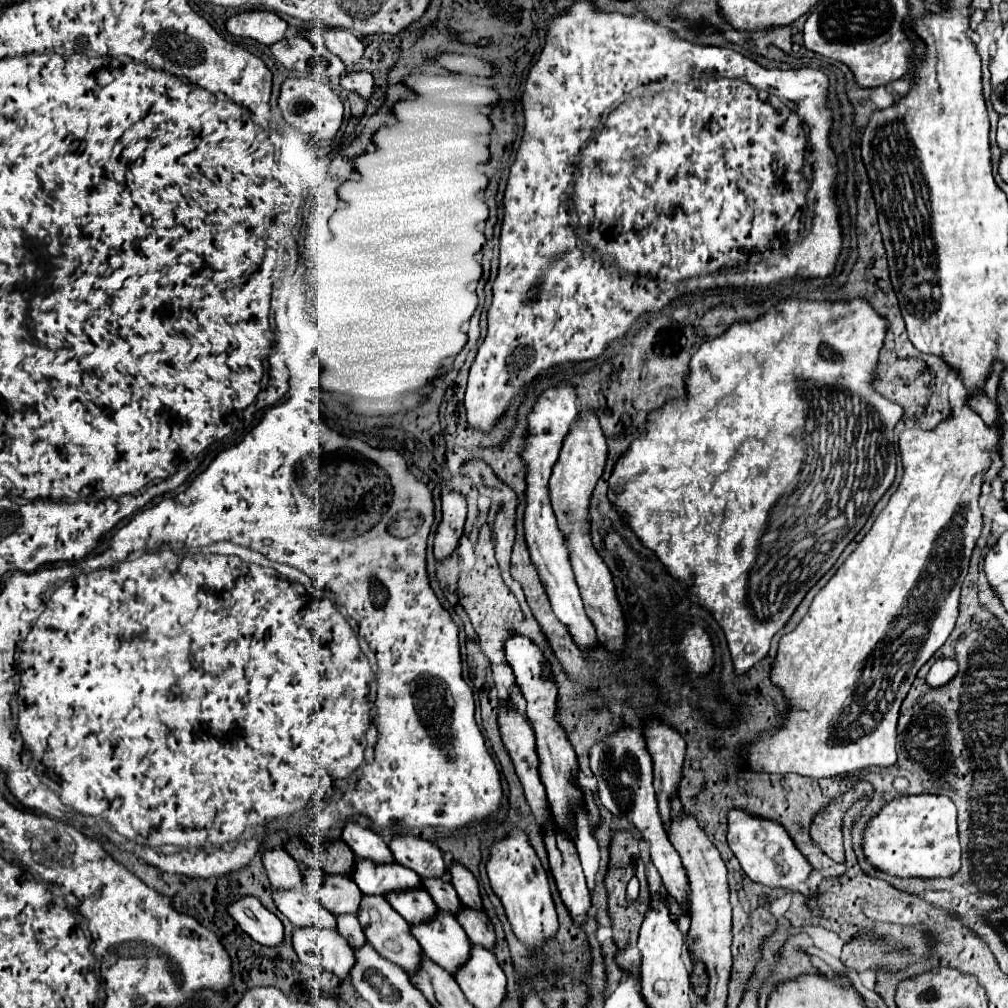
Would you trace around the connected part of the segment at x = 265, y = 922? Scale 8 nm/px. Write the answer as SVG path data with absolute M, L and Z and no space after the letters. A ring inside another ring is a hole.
M245 897L229 905L229 913L245 929L245 933L261 945L279 947L283 943L283 925L281 921L267 911L259 899Z

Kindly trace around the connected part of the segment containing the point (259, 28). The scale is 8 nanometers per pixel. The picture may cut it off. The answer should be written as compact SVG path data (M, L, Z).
M245 11L227 21L227 31L237 37L249 37L263 45L285 39L287 23L271 11Z

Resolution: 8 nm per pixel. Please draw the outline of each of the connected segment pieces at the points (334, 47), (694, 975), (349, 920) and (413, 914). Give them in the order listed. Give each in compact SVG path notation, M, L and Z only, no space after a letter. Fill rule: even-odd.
M313 27L307 33L307 39L311 39L317 45L323 45L325 49L329 49L331 53L335 53L345 65L353 63L359 65L359 61L363 59L363 51L365 45L361 43L361 39L345 29L323 29L323 27Z
M695 963L691 969L691 983L697 995L705 995L705 987L707 987L707 977L705 977L705 969L701 963Z
M339 915L339 917L337 917L337 931L339 931L339 933L349 941L349 945L355 947L355 949L361 949L361 947L367 943L365 933L363 933L363 929L361 929L361 925L359 925L359 919L357 919L355 915Z
M405 891L405 895L393 895L393 899L387 901L395 911L399 911L405 917L409 925L429 923L439 913L437 905L433 903L427 891Z

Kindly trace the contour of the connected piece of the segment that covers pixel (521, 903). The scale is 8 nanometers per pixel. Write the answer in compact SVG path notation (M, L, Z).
M519 829L509 833L501 843L491 847L491 859L487 863L487 875L495 895L505 907L505 915L513 927L513 933L527 949L539 949L557 935L559 923L555 905L549 891L547 873L541 867L539 857L527 841L527 835Z

